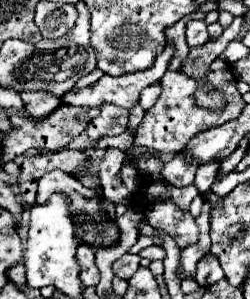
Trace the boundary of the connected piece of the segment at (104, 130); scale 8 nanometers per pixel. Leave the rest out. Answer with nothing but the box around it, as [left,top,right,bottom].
[88,105,128,139]

